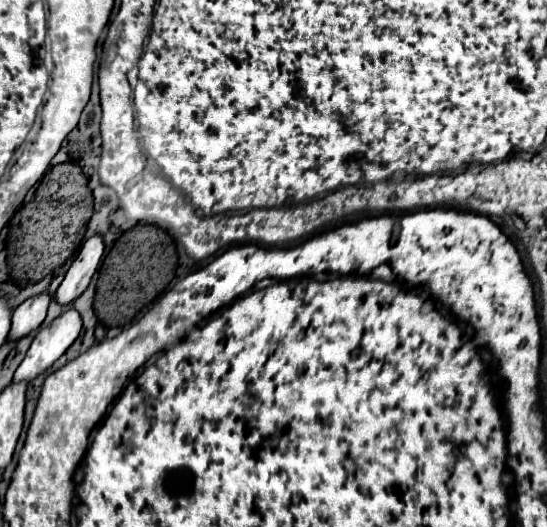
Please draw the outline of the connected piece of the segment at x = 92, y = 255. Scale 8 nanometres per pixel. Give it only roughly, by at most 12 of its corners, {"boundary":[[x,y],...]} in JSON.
{"boundary":[[102,236],[84,242],[54,300],[70,306],[88,288],[104,254]]}

